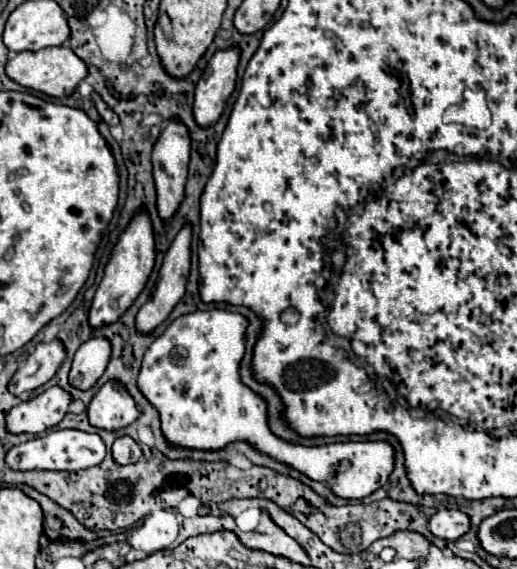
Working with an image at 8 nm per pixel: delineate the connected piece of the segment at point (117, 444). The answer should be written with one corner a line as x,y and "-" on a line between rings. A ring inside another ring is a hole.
128,435
126,437
118,437
114,441
114,445
112,445
112,457
120,465
136,463
142,457
142,449
132,437
128,437

